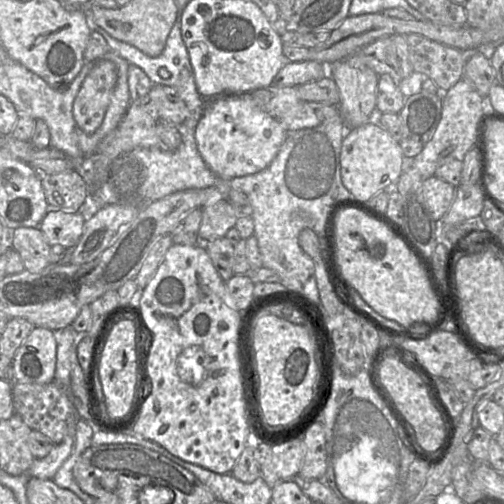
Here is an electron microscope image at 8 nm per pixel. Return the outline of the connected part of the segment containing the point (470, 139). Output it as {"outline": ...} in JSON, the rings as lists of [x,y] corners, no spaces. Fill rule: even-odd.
{"outline":[[[461,79],[443,93],[439,126],[421,153],[413,158],[423,180],[435,176],[436,170],[444,163],[451,160],[462,161],[471,149],[477,152],[476,123],[482,113],[489,109],[491,109],[489,101],[466,79]]]}

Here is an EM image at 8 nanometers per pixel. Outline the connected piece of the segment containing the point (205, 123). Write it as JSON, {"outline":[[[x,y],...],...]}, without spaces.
{"outline":[[[228,94],[207,103],[194,136],[197,149],[210,170],[223,180],[230,180],[266,168],[281,148],[286,133],[279,120],[257,107],[249,94]]]}

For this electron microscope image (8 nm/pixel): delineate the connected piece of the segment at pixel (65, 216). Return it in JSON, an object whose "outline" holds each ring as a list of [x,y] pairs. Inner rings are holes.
{"outline":[[[50,209],[45,214],[39,229],[49,244],[71,248],[76,245],[83,233],[84,216],[79,212]]]}

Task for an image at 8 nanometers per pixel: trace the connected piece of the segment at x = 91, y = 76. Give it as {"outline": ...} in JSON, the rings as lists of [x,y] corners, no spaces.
{"outline":[[[99,60],[83,80],[74,99],[72,112],[76,126],[87,134],[101,126],[118,79],[113,61]]]}

